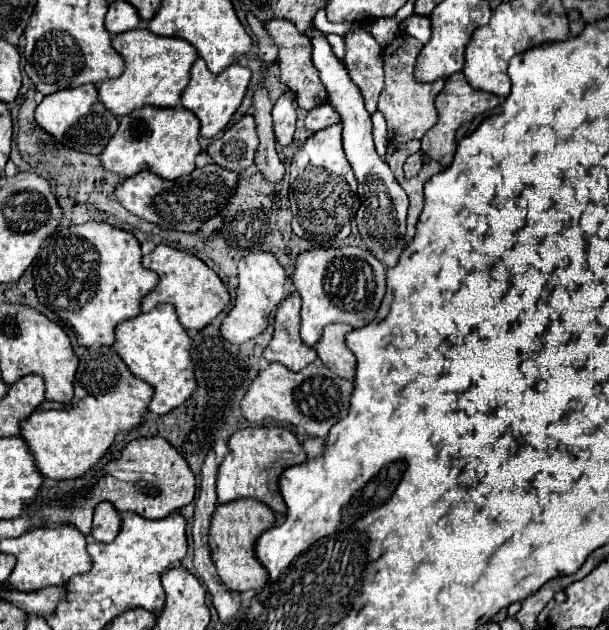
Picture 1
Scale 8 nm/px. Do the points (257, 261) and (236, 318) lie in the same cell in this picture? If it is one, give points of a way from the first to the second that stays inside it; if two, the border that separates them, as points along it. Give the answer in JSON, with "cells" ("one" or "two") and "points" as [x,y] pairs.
{"cells":"one","points":[[248,297]]}

